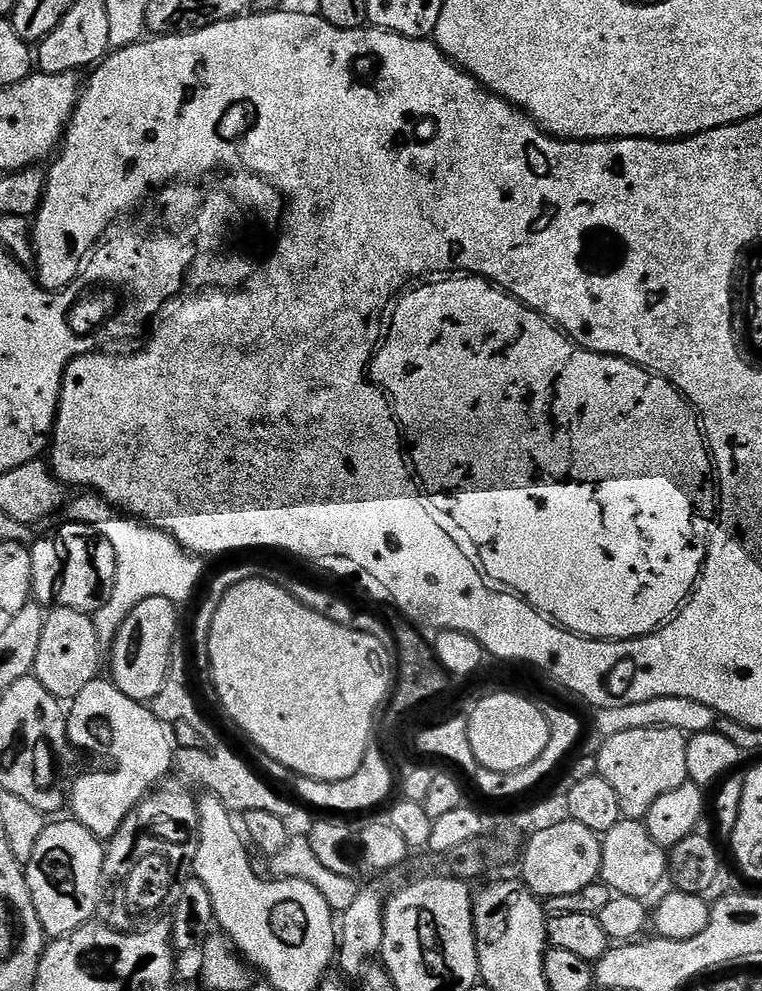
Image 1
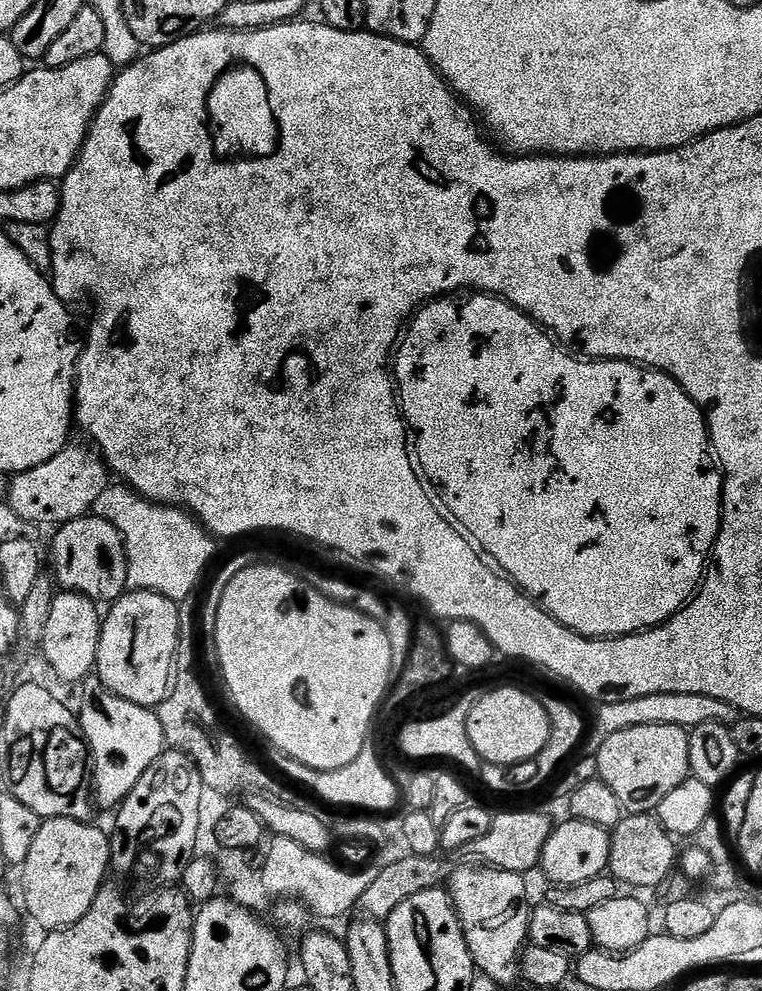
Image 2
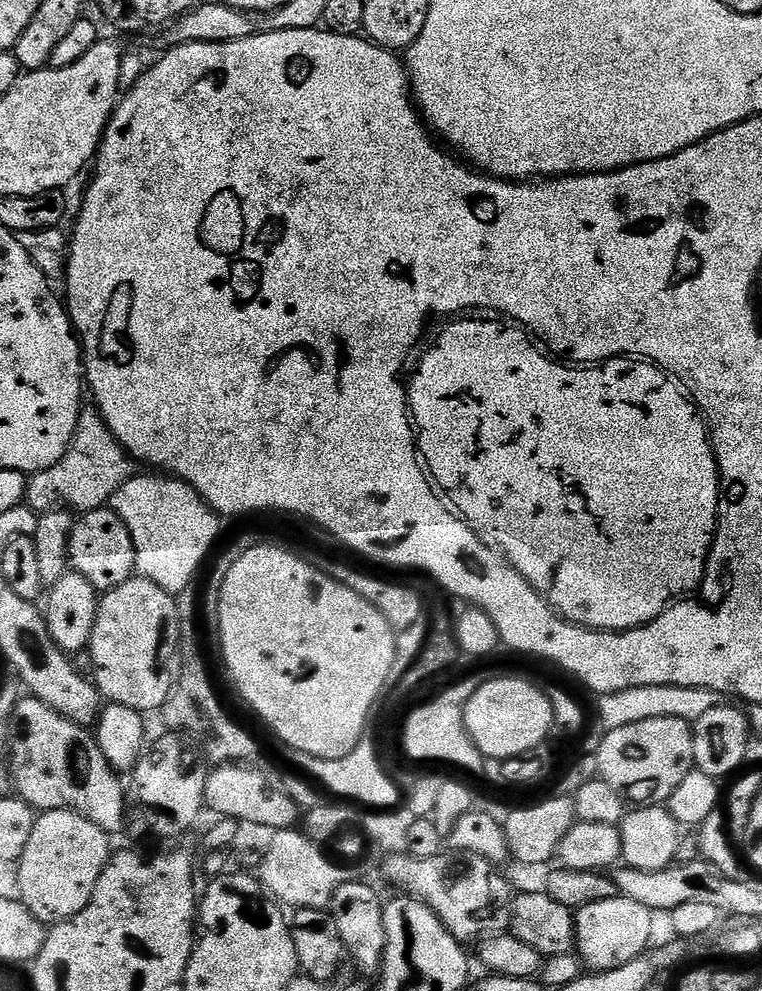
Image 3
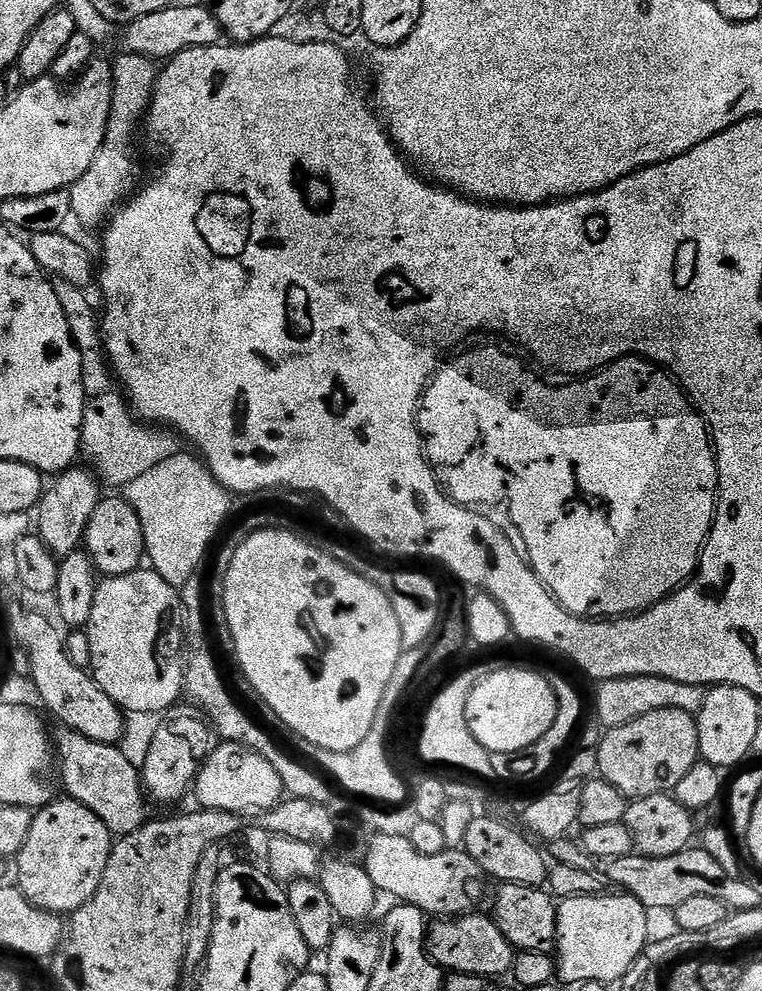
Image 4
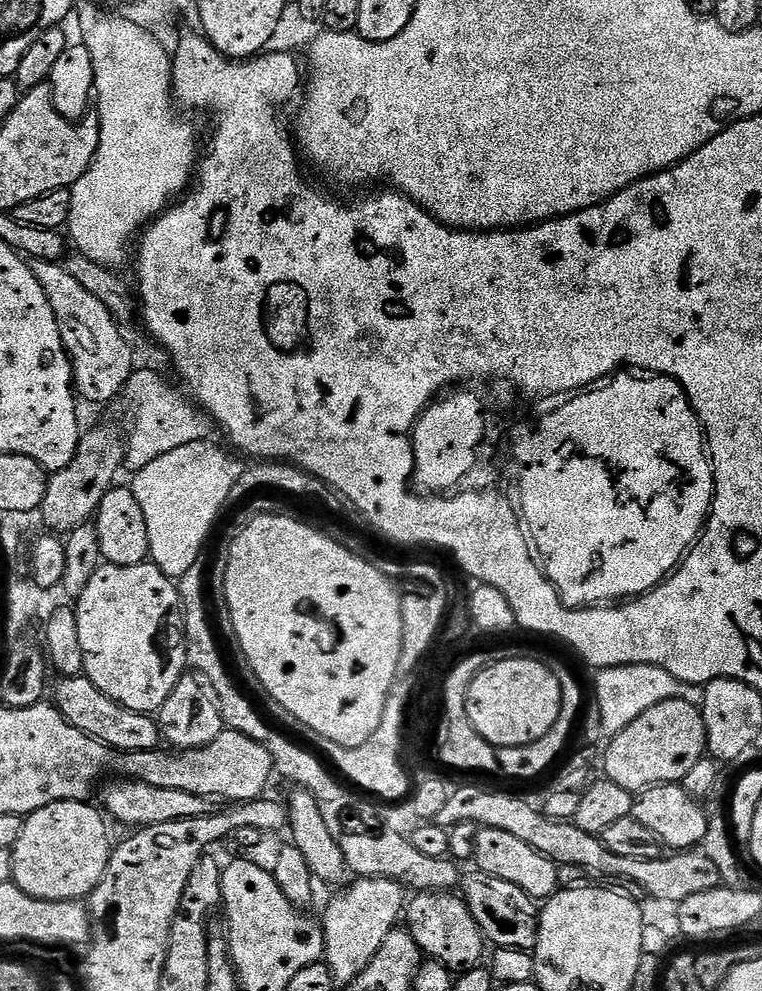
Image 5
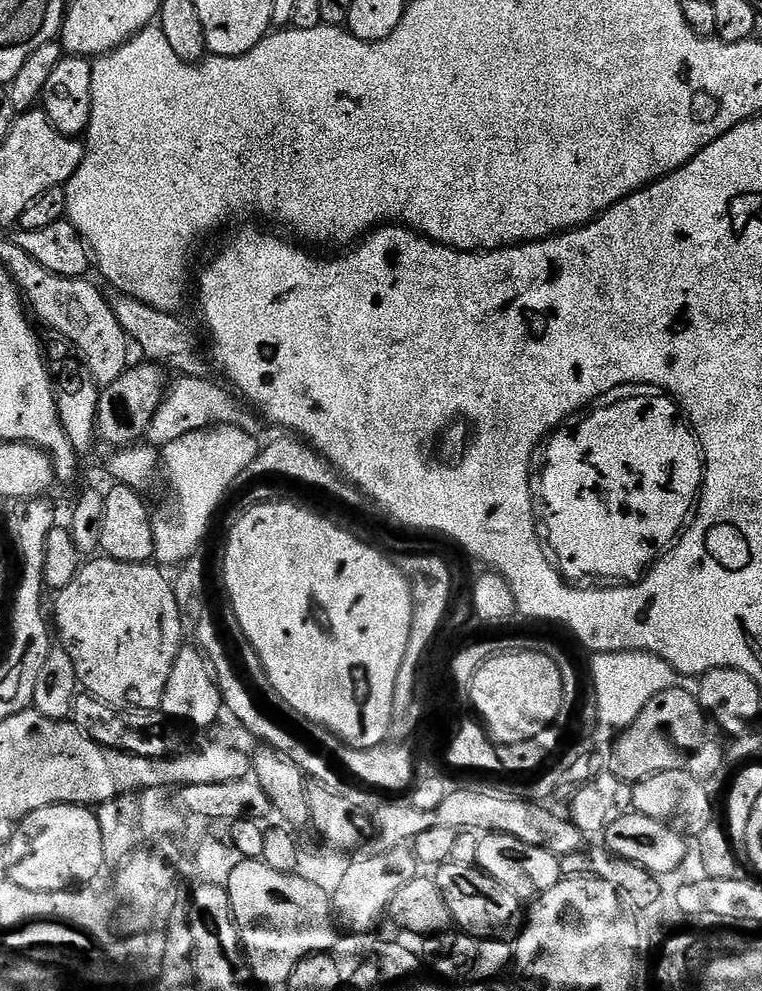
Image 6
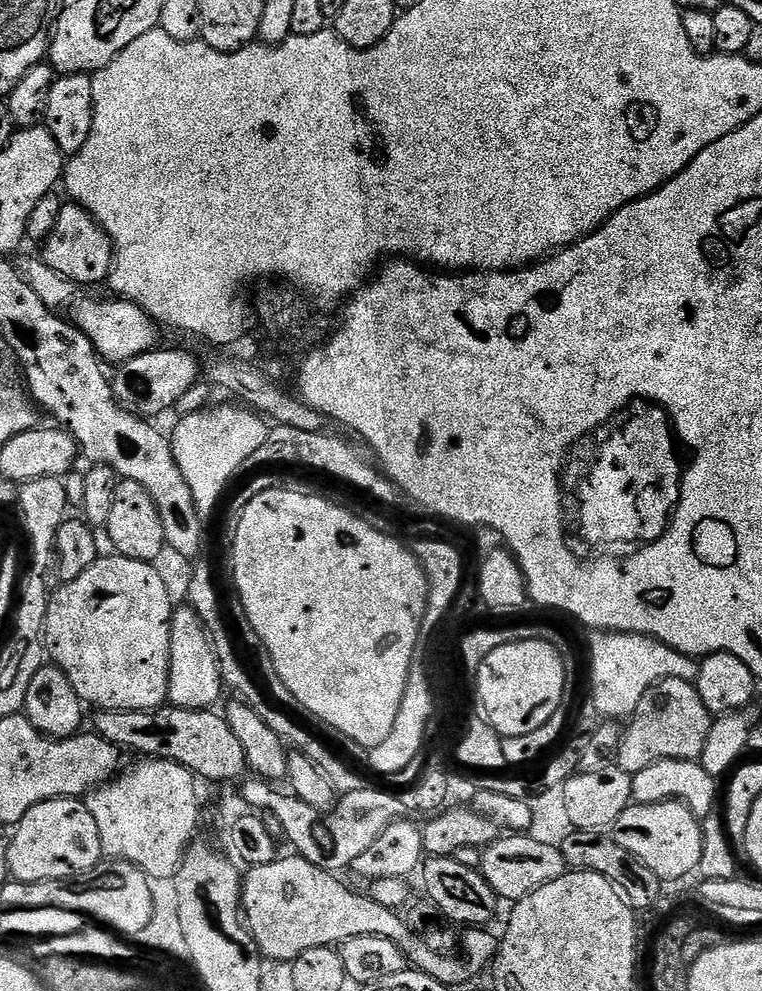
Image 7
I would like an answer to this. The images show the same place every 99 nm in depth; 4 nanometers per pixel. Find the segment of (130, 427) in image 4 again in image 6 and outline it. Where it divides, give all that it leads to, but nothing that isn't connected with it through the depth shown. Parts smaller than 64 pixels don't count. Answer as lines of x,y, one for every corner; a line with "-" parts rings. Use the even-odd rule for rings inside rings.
177,377
173,386
167,389
164,400
155,412
146,436
149,443
156,448
163,448
177,438
197,432
200,429
215,427
218,424
232,425
246,434
257,438
268,430
267,423
251,407
248,407
233,393
228,394
222,387
208,381
207,377

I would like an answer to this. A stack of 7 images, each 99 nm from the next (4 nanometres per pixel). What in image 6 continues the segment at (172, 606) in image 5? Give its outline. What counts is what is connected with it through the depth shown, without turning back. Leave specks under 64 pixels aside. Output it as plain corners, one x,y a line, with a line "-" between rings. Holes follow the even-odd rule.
92,558
89,560
92,561
90,561
89,564
87,561
87,563
81,567
80,573
70,582
70,586
61,588
55,593
56,620
54,616
54,632
59,639
60,636
64,639
64,641
62,641
62,647
66,654
73,659
79,687
83,689
87,695
95,696
96,699
106,702
107,704
113,704
116,708
159,709
160,703
162,702
162,694
166,690
166,682
170,678
170,670
174,670
174,658
178,658
180,649
185,643
184,628
186,632
186,624
181,617
180,607
176,601
176,589
173,581
169,579
169,577
167,580
167,578
159,572
161,569
152,562
146,564
127,564
121,560
110,560
107,558

